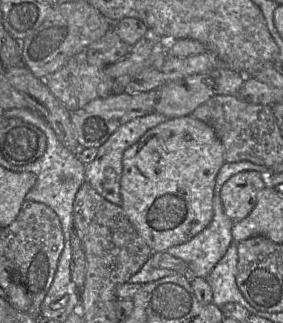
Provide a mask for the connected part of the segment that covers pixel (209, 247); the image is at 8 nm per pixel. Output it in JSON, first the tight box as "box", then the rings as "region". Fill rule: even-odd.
{"box":[167,194,235,279],"region":[[[214,194],[213,198],[213,219],[211,223],[200,233],[188,242],[170,247],[167,253],[182,259],[187,264],[186,276],[191,279],[194,277],[206,278],[215,265],[223,258],[228,248],[234,241],[232,227],[235,224],[224,212],[220,194]]]}

